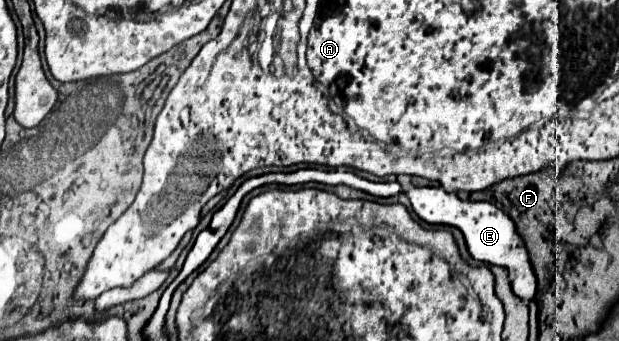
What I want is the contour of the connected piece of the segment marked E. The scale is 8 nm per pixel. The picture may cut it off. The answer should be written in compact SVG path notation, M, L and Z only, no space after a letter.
M423 186L423 188L413 188L413 210L421 220L425 220L429 224L457 226L463 232L467 248L475 260L507 268L513 292L525 304L529 305L530 301L535 298L537 282L529 256L527 256L525 242L517 234L513 220L503 210L499 210L495 204L459 200L457 194L447 192L441 186Z

